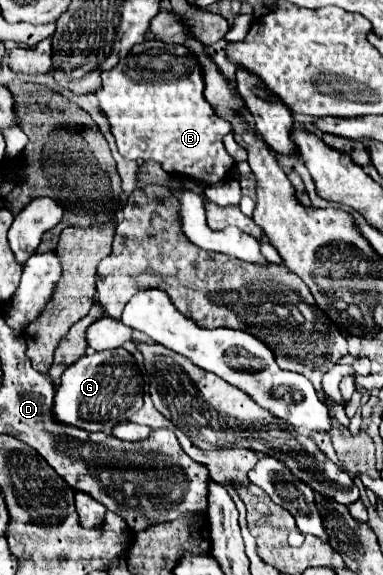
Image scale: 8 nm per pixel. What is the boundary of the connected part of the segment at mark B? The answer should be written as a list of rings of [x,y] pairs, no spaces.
[[[150,40],[138,44],[112,70],[102,72],[102,86],[96,96],[124,158],[156,160],[166,172],[216,184],[234,166],[222,144],[230,124],[216,116],[202,90],[202,70],[194,54],[184,46],[172,48],[170,44]]]

